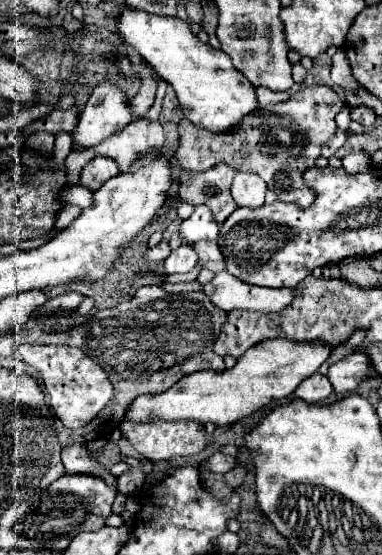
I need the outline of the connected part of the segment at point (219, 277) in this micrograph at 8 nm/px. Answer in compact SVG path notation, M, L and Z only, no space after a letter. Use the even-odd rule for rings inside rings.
M215 272L211 282L201 284L201 292L221 310L261 310L279 312L293 300L289 288L259 288L233 278L229 272Z

